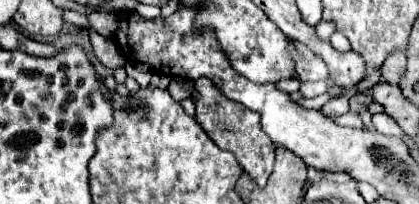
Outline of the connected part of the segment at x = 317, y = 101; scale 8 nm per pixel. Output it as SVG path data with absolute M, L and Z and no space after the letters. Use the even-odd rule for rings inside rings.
M328 93L322 94L321 96L307 99L307 98L301 98L297 101L298 104L301 104L301 106L305 108L311 108L320 110L325 103L327 103L329 100L333 99L331 95Z

